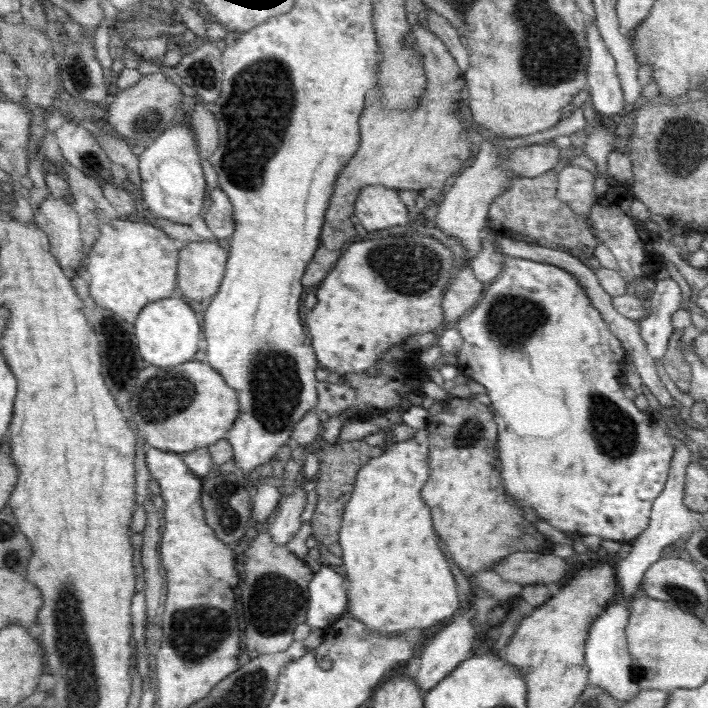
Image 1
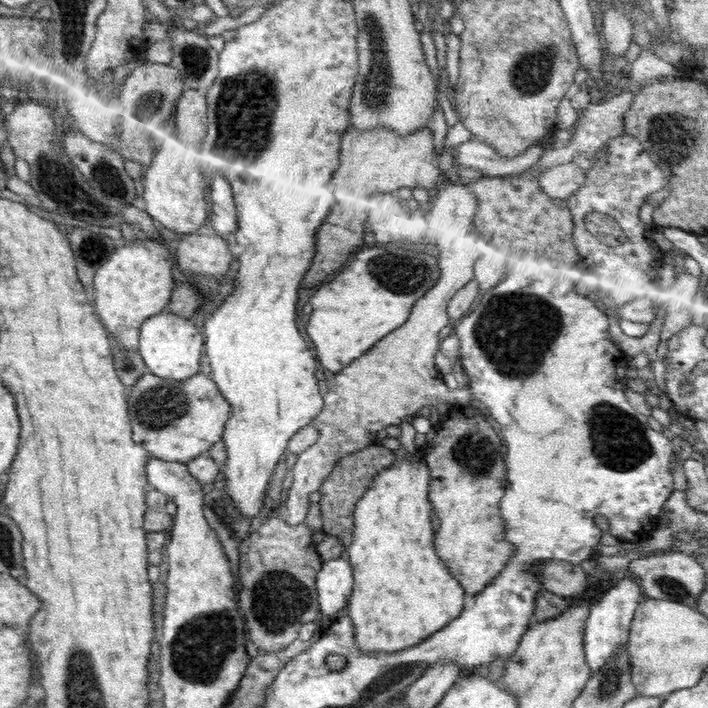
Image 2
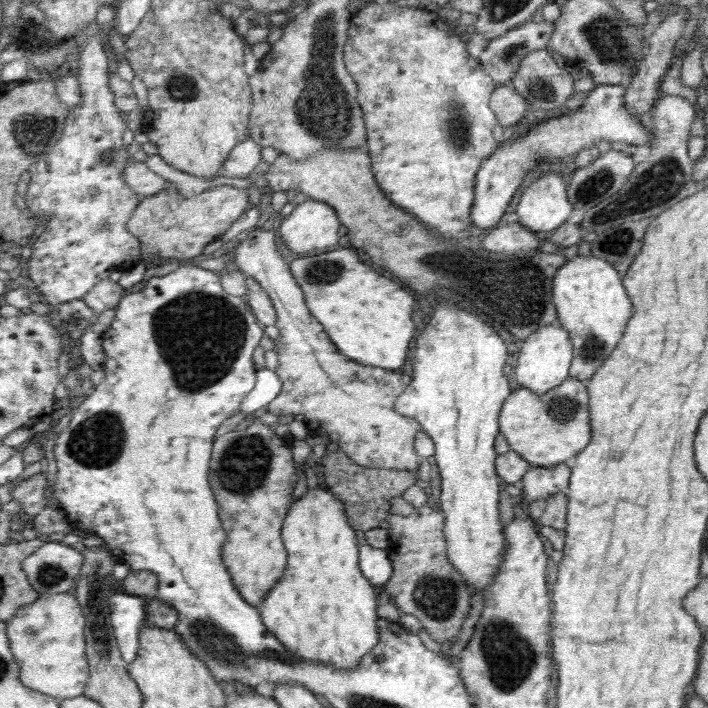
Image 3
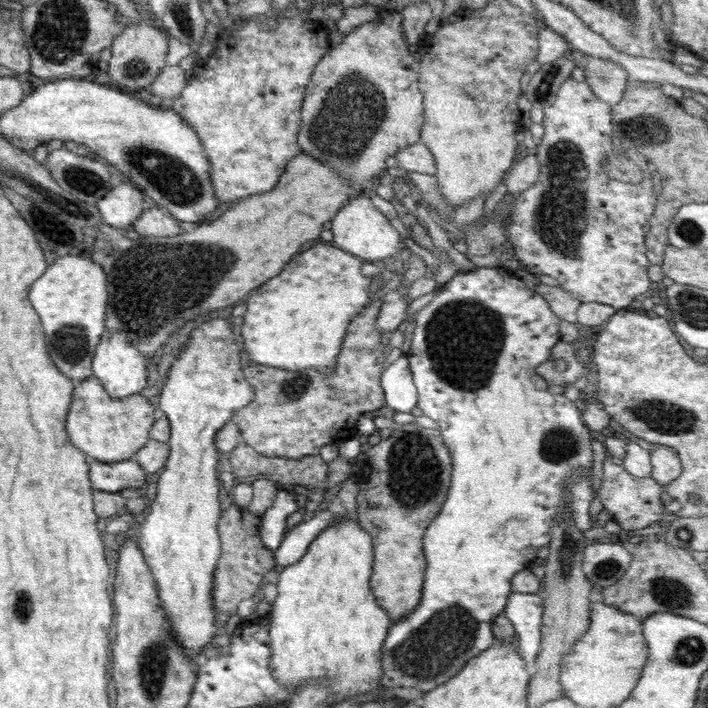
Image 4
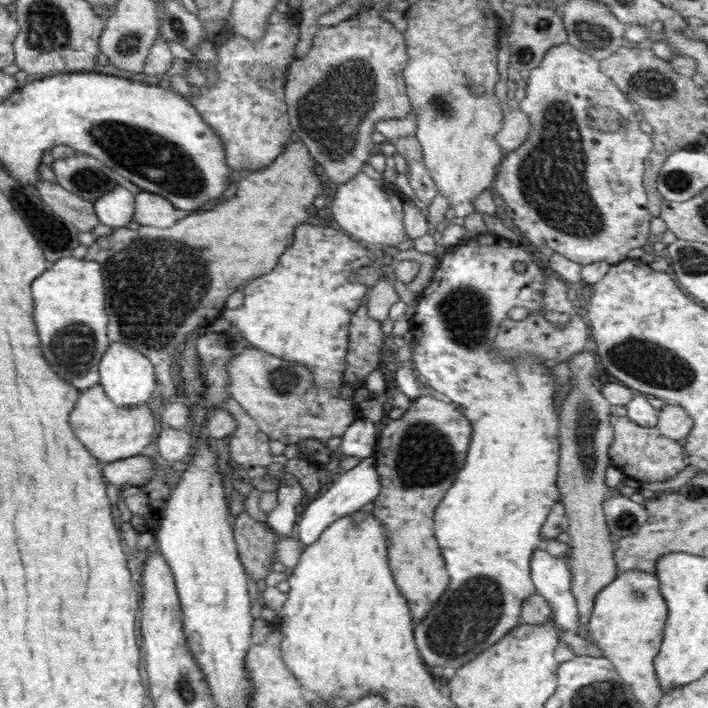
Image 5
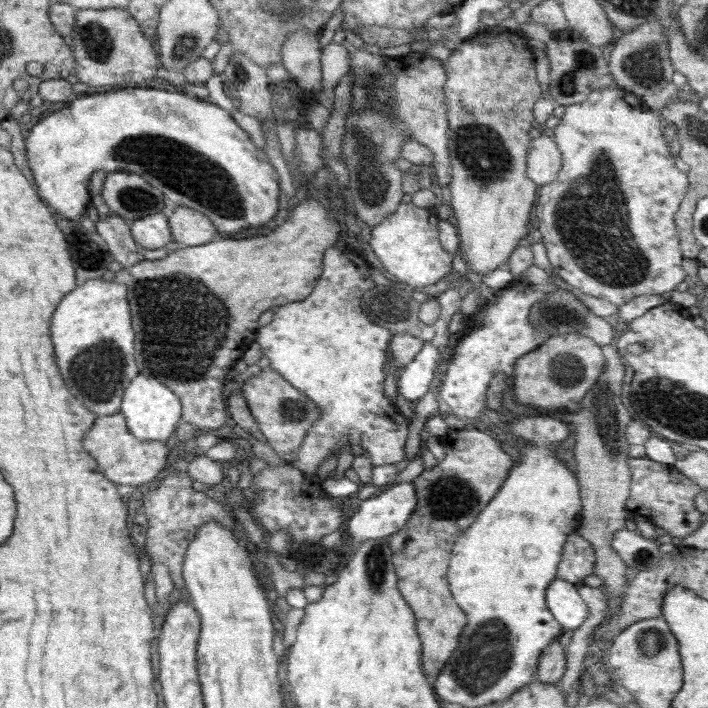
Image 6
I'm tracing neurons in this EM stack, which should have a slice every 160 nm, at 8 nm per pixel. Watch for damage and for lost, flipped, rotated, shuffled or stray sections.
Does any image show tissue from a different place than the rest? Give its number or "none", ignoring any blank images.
none

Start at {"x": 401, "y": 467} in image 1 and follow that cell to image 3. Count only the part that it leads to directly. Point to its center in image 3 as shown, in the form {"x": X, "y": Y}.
{"x": 324, "y": 610}

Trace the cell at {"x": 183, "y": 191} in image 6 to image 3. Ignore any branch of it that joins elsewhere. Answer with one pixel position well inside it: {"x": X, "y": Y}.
{"x": 602, "y": 117}

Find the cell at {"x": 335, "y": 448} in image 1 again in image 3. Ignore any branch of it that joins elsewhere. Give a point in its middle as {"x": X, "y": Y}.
{"x": 367, "y": 493}

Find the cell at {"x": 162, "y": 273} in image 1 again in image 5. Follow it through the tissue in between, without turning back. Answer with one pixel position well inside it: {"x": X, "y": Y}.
{"x": 70, "y": 299}

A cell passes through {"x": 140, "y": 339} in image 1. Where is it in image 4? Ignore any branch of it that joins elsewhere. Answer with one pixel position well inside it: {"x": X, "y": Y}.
{"x": 117, "y": 364}

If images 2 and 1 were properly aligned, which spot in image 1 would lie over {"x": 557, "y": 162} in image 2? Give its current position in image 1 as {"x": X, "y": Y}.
{"x": 564, "y": 165}

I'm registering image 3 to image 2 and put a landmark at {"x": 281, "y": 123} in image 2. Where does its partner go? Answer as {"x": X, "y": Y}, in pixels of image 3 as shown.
{"x": 419, "y": 126}

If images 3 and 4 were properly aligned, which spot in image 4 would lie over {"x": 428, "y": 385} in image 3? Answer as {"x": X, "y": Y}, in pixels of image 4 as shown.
{"x": 237, "y": 377}

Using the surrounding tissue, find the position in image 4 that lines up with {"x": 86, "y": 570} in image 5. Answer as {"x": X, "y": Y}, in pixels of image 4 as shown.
{"x": 61, "y": 574}

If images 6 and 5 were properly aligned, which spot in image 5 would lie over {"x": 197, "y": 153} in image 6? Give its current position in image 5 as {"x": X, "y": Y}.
{"x": 154, "y": 133}

